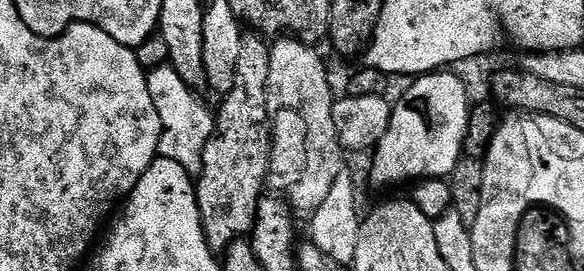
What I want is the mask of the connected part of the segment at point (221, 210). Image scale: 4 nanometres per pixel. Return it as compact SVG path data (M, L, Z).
M257 32L243 33L240 53L236 59L236 80L232 92L221 99L222 107L217 108L214 119L214 134L208 140L203 154L203 171L196 177L198 207L202 217L204 236L211 250L223 252L238 238L246 238L253 231L256 212L264 197L264 187L270 173L270 147L272 127L268 112L268 72L272 72L271 43Z

